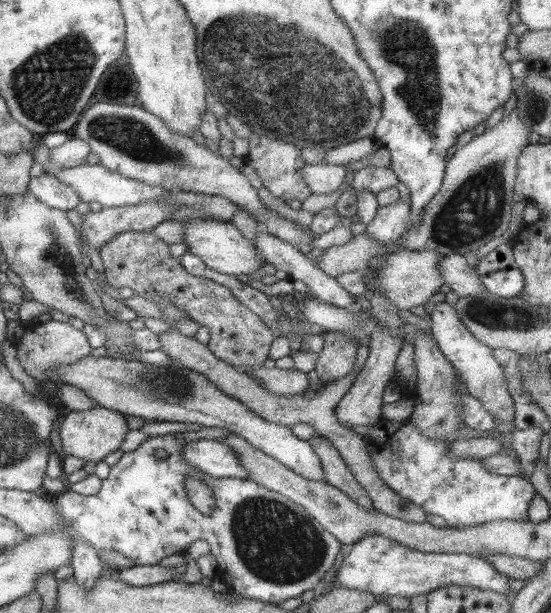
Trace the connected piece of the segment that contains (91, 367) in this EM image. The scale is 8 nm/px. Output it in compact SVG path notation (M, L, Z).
M87 355L70 365L51 369L51 375L66 385L80 389L93 405L112 409L117 413L139 417L146 422L196 423L206 428L222 428L238 434L248 445L266 453L283 467L308 480L324 480L320 461L306 441L299 441L289 427L264 421L236 399L225 395L204 375L172 363L156 366L132 359L114 359L109 355L94 358Z

